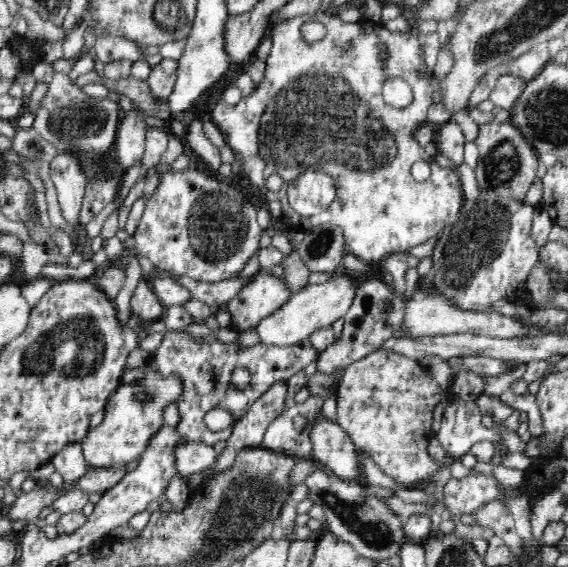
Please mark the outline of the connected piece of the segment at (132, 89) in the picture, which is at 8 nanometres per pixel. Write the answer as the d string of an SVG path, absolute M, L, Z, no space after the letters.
M95 69L75 80L76 85L81 88L94 82L104 84L111 92L124 94L127 98L131 98L132 102L138 105L138 108L141 108L145 114L157 116L165 121L170 121L172 118L172 110L168 101L155 96L147 81L141 81L132 76L111 80L104 75L99 75Z

